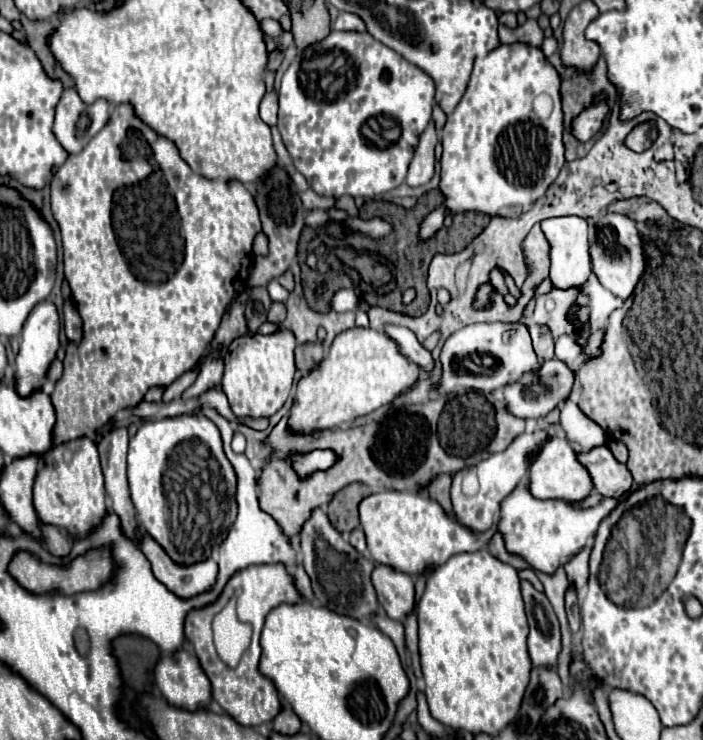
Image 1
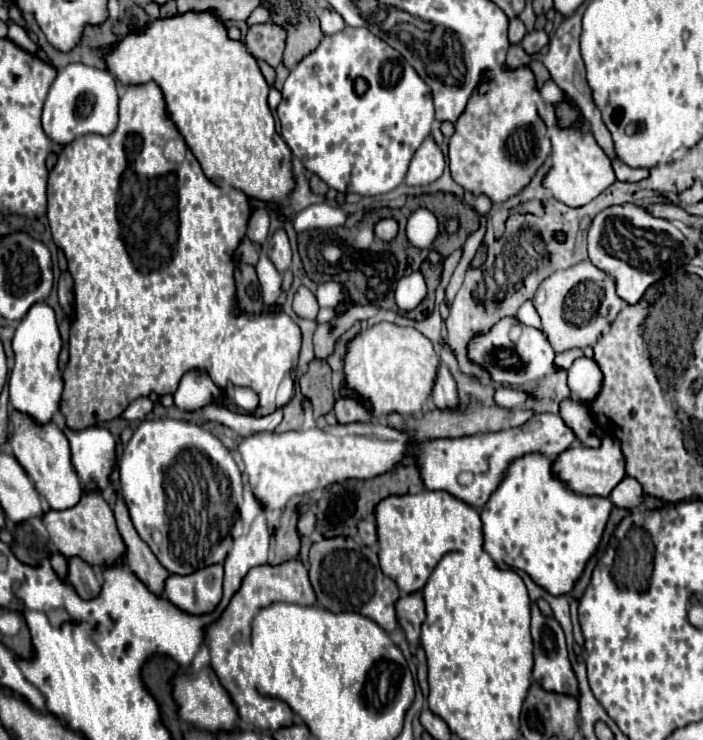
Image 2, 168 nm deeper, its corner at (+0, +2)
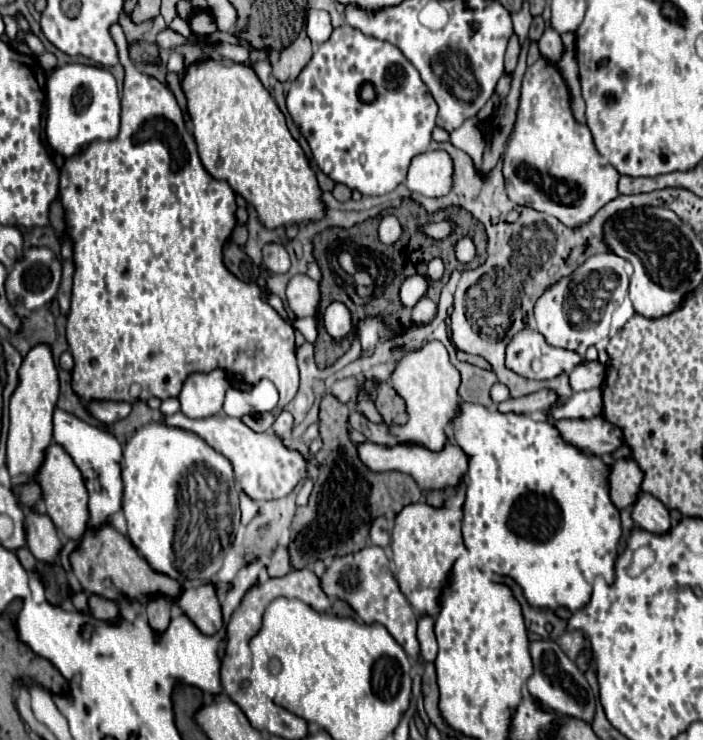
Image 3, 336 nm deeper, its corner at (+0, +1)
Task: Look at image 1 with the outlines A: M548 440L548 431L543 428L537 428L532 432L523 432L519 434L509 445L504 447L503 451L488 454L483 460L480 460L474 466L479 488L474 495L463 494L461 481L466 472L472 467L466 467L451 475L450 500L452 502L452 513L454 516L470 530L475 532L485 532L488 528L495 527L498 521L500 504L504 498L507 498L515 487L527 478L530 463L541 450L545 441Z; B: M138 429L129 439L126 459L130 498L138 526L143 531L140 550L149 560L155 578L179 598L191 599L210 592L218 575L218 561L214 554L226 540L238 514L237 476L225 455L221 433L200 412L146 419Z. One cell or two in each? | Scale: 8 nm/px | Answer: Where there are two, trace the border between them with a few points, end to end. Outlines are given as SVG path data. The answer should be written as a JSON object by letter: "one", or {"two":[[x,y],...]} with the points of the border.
{"A":"one","B":{"two":[[143,532],[178,564],[191,564],[213,556]]}}

